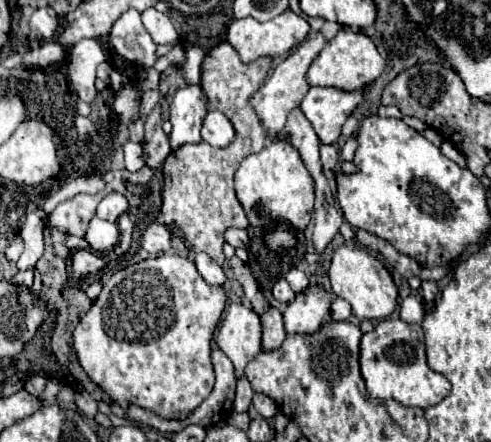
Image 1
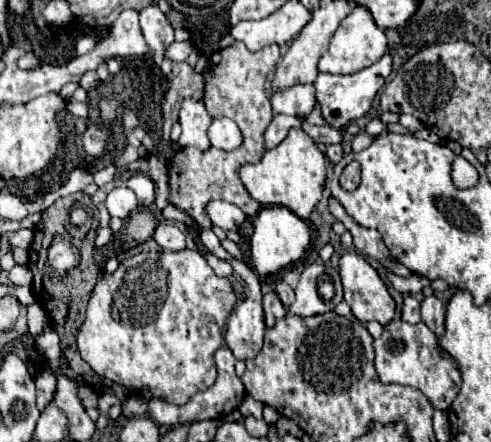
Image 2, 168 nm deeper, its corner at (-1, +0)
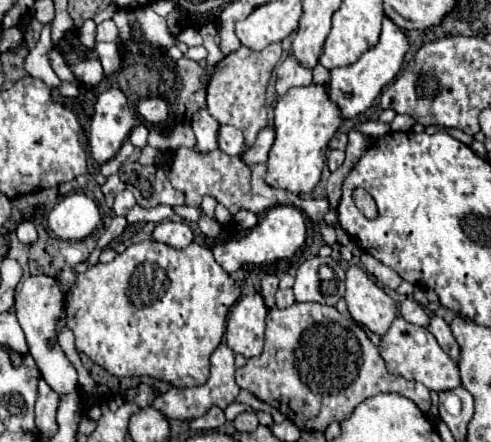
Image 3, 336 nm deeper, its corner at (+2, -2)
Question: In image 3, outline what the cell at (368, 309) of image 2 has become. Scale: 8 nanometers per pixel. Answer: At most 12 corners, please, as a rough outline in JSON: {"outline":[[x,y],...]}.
{"outline":[[357,265],[347,269],[351,317],[385,335],[395,301]]}

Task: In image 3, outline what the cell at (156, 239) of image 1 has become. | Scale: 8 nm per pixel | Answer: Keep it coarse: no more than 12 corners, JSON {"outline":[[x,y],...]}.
{"outline":[[185,221],[159,223],[153,239],[177,249],[195,237]]}

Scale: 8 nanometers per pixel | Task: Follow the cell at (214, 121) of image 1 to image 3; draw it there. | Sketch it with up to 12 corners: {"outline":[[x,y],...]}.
{"outline":[[231,125],[219,131],[219,149],[227,155],[245,151],[243,133]]}

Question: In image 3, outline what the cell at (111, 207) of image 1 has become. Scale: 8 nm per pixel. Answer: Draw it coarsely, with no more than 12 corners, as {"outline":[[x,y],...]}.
{"outline":[[123,191],[113,203],[117,215],[127,215],[135,205],[133,193]]}

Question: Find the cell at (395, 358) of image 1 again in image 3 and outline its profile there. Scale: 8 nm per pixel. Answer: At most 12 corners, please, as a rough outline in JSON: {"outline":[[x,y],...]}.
{"outline":[[391,323],[379,353],[389,373],[445,391],[457,363],[429,329]]}

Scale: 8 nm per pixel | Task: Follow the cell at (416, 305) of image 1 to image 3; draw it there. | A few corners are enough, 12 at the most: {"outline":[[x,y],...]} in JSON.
{"outline":[[415,299],[401,303],[405,321],[427,327],[429,315]]}

